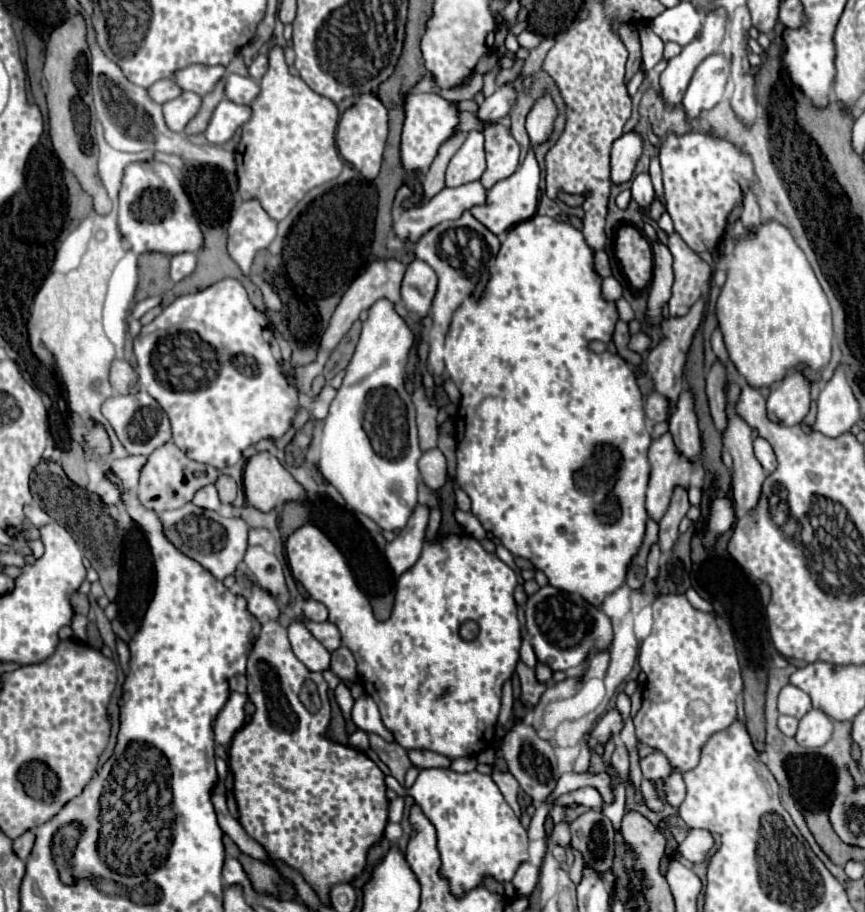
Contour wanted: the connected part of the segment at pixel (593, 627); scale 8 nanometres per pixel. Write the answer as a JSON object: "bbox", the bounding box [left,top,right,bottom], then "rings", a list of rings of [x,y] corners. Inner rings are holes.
{"bbox":[524,585,612,671],"rings":[[[552,585],[540,587],[528,597],[524,617],[538,661],[548,665],[552,671],[566,671],[582,665],[594,651],[606,649],[612,641],[612,631],[608,631],[610,619],[600,607],[594,607],[576,593],[566,593]]]}

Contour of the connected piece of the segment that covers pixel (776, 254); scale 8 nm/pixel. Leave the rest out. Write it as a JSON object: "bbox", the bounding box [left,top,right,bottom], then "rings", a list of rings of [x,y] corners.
{"bbox":[716,223,832,389],"rings":[[[760,223],[756,235],[744,235],[730,253],[722,255],[728,277],[716,303],[726,351],[738,373],[752,389],[782,381],[796,367],[810,383],[820,381],[820,369],[832,357],[832,313],[806,255],[790,231],[776,223]]]}

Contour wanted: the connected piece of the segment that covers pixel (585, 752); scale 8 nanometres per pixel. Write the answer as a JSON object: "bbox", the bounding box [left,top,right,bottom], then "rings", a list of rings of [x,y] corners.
{"bbox":[574,740,590,773],"rings":[[[584,740],[581,744],[581,751],[574,764],[574,772],[576,773],[586,773],[590,762],[590,749],[588,744]]]}

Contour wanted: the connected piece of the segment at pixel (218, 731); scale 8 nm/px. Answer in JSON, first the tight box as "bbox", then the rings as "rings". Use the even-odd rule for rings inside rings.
{"bbox":[214,693,246,745],"rings":[[[230,693],[226,705],[222,707],[222,711],[216,717],[214,723],[214,735],[216,735],[216,743],[220,745],[228,745],[232,741],[232,737],[236,735],[236,731],[242,729],[244,725],[244,703],[246,703],[246,695],[242,693]]]}

